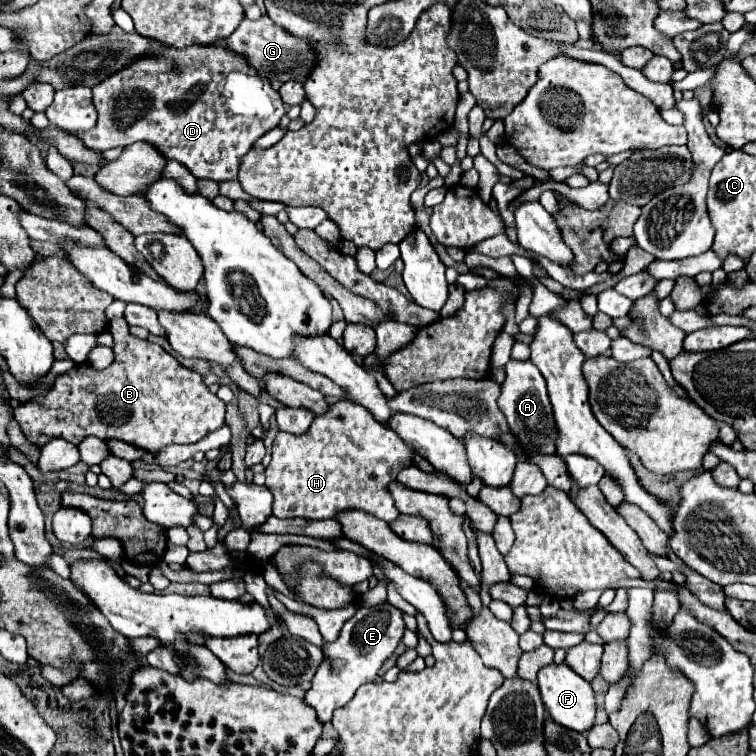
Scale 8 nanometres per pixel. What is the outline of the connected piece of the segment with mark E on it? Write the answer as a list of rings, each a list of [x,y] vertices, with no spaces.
[[[385,602],[375,608],[359,606],[355,616],[343,624],[339,638],[333,642],[323,642],[323,660],[311,680],[311,688],[305,692],[303,698],[307,706],[315,708],[321,722],[329,722],[333,712],[345,706],[355,696],[359,686],[375,682],[379,668],[395,652],[403,630],[405,622],[401,618],[401,610]]]

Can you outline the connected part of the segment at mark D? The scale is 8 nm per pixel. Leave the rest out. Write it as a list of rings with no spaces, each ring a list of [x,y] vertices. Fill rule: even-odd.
[[[157,40],[151,46],[157,48],[153,54],[149,52],[133,60],[91,88],[99,120],[95,128],[77,136],[99,152],[141,140],[151,142],[165,158],[185,164],[195,178],[237,180],[241,158],[259,136],[279,126],[279,120],[285,116],[279,92],[273,90],[269,78],[259,76],[247,64],[243,54],[235,54],[227,46],[193,44],[175,50]],[[235,70],[245,72],[247,78],[261,78],[261,92],[255,90],[255,106],[245,102],[241,108],[247,114],[233,114],[225,108],[225,82]]]

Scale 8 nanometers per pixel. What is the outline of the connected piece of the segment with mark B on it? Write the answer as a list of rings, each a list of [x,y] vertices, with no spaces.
[[[125,318],[111,320],[109,332],[115,338],[115,362],[109,368],[95,370],[89,364],[75,364],[69,372],[57,376],[49,390],[15,408],[15,418],[33,444],[43,446],[47,440],[57,436],[71,444],[79,444],[85,436],[97,436],[101,440],[121,438],[133,446],[145,448],[147,452],[159,452],[169,444],[199,442],[203,436],[225,424],[225,402],[209,392],[201,374],[179,364],[159,344],[131,336]]]

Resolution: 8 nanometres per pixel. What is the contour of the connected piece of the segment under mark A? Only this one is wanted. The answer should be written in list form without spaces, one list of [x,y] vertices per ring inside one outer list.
[[[509,360],[505,374],[507,376],[501,384],[501,396],[497,404],[507,418],[509,430],[519,438],[529,454],[555,452],[555,420],[551,418],[551,404],[543,374],[531,360]]]

